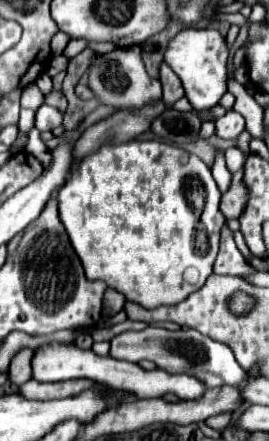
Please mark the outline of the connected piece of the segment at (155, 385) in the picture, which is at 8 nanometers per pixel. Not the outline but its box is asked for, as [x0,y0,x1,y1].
[32,342,204,400]

